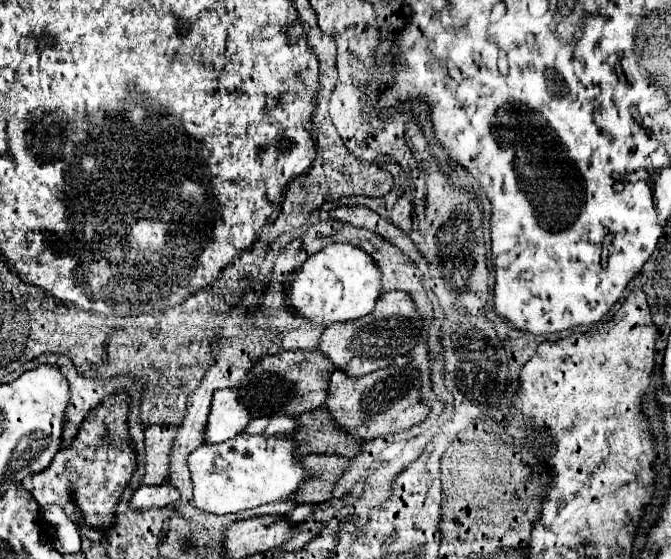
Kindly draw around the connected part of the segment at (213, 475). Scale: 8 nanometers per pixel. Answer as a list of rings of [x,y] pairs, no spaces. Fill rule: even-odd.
[[[236,436],[220,444],[198,446],[188,458],[188,470],[192,478],[194,508],[212,514],[232,514],[262,504],[288,500],[296,488],[308,478],[294,456],[296,444],[280,436]]]

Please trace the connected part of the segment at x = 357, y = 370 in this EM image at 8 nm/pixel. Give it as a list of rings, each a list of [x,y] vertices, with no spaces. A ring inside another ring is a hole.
[[[384,292],[376,302],[376,308],[360,318],[346,324],[332,324],[328,326],[318,342],[318,352],[326,356],[338,370],[348,376],[364,376],[386,368],[396,356],[408,354],[422,338],[418,336],[418,312],[412,304],[410,296],[404,292]]]

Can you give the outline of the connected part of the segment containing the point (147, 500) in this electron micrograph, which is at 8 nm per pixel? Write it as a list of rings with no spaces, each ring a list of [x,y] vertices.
[[[162,484],[162,486],[140,486],[134,496],[130,498],[128,506],[132,510],[146,510],[146,508],[162,508],[168,504],[174,504],[178,500],[178,490],[174,486]]]

